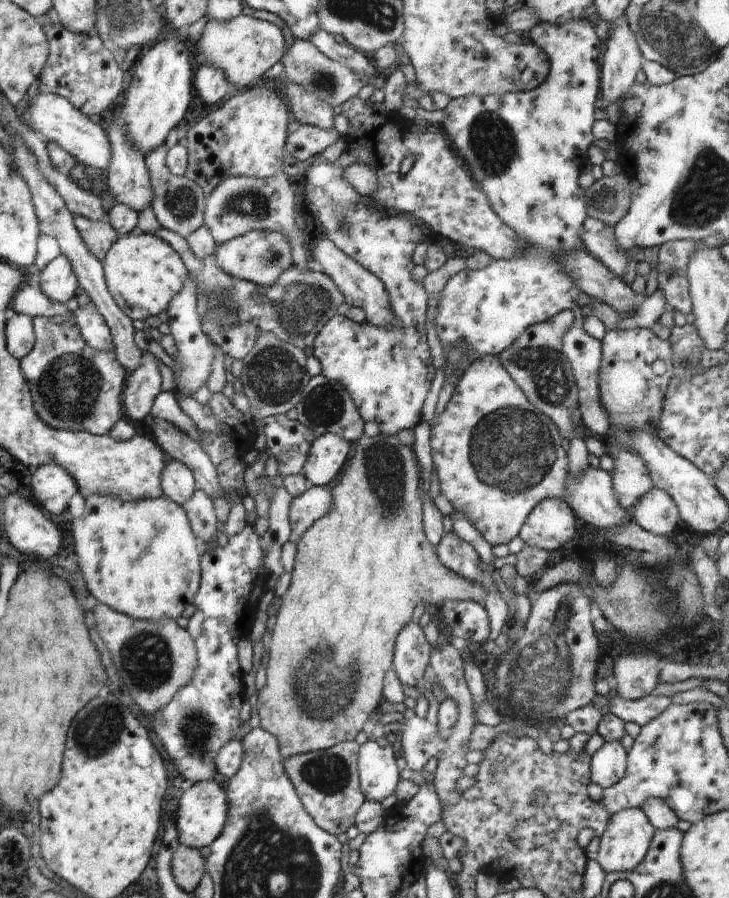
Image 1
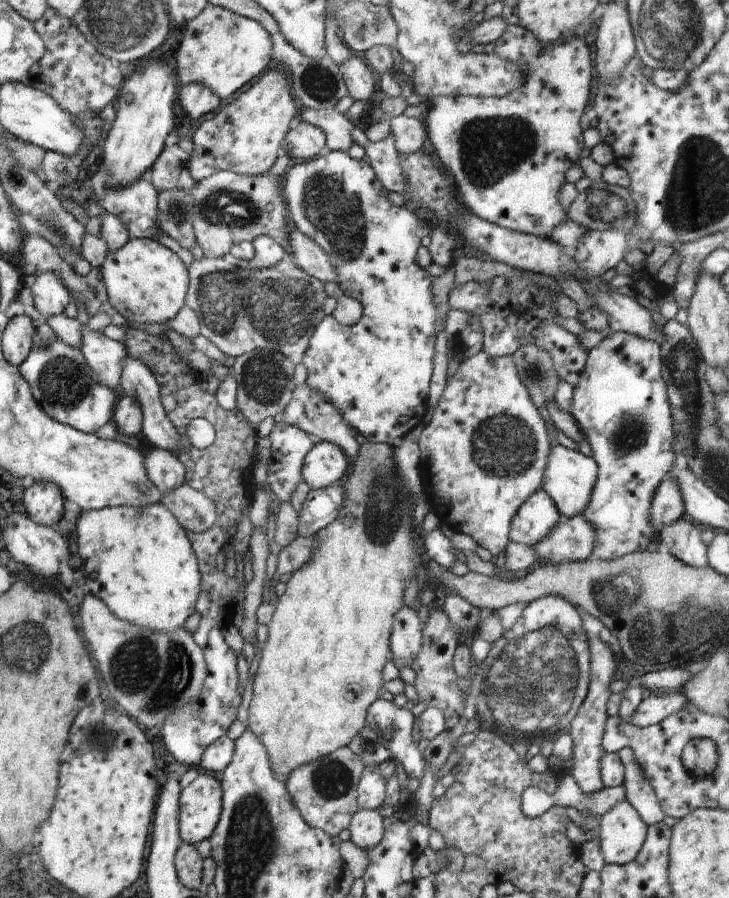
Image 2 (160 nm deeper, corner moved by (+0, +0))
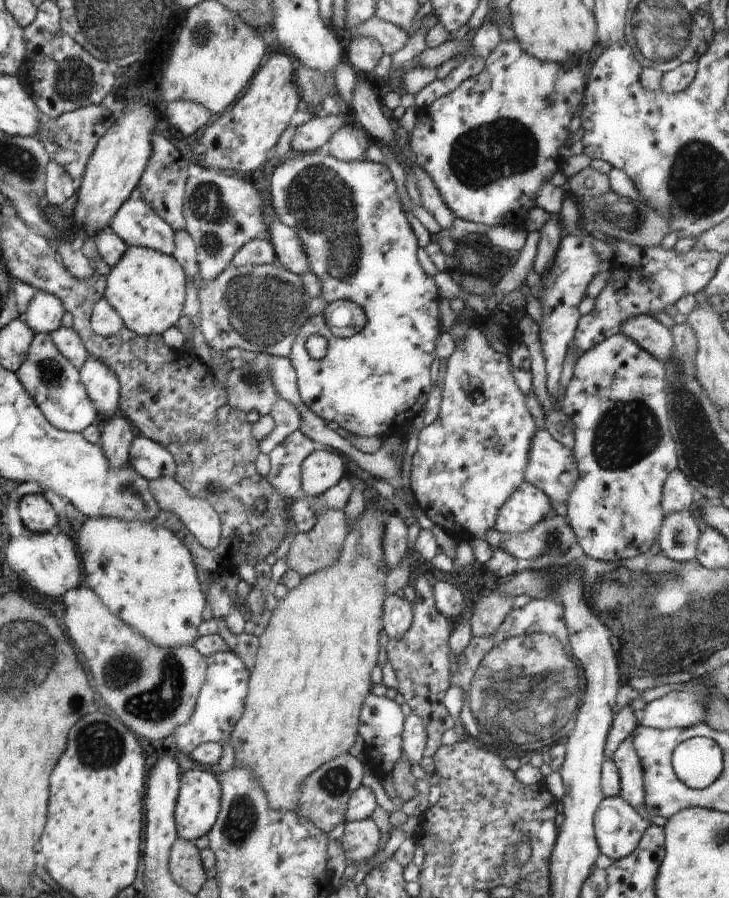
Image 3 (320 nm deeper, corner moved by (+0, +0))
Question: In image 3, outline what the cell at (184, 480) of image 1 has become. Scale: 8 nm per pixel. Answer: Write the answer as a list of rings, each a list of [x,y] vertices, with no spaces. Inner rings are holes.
[[[142,435],[134,438],[130,446],[129,466],[150,482],[158,480],[160,476],[174,478],[176,474],[176,460],[172,454],[158,442]]]

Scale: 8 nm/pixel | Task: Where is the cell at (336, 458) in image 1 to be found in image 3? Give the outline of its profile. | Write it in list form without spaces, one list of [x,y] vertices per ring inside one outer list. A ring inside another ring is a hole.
[[[316,450],[301,465],[301,494],[319,496],[349,475],[346,459],[336,451]]]

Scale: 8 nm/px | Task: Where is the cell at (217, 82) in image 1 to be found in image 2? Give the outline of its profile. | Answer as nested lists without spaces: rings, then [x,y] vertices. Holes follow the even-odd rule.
[[[194,82],[180,88],[180,105],[190,120],[198,120],[204,114],[214,112],[220,105],[220,98],[210,88]]]

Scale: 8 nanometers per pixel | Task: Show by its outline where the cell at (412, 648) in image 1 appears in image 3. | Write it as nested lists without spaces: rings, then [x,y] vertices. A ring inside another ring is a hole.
[[[401,593],[386,597],[382,616],[382,627],[389,640],[402,638],[406,634],[406,630],[411,628],[410,624],[412,624],[413,618],[413,605]]]

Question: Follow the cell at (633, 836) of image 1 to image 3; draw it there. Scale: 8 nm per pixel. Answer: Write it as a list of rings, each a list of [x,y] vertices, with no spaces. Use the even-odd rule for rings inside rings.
[[[620,796],[605,797],[594,816],[594,833],[602,855],[616,861],[630,856],[651,823]]]

